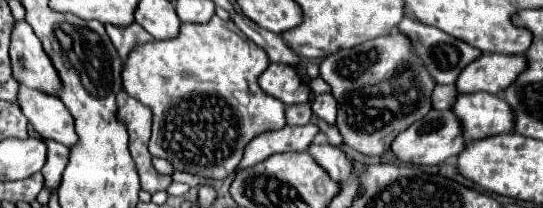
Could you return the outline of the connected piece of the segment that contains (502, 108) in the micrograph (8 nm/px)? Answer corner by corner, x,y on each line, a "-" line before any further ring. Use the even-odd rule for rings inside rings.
488,92
458,94
458,100
452,110
464,126
466,140
480,140
514,132
512,106
500,96

